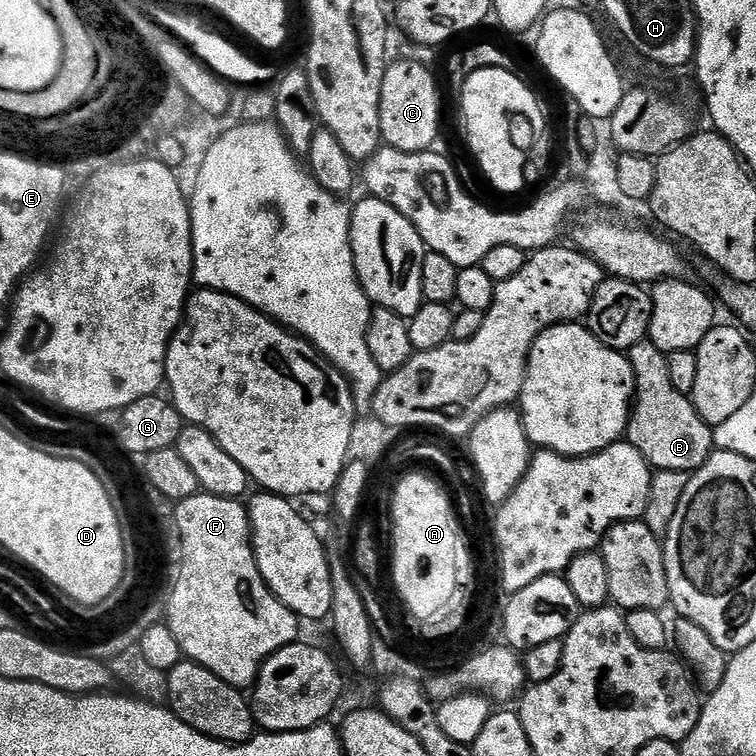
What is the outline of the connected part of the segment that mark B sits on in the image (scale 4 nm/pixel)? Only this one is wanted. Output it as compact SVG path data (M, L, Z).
M651 338L638 341L626 355L636 379L636 394L628 417L627 443L632 444L653 469L682 470L689 474L697 472L714 451L713 429L698 414L691 399L674 390L668 357L654 346Z

